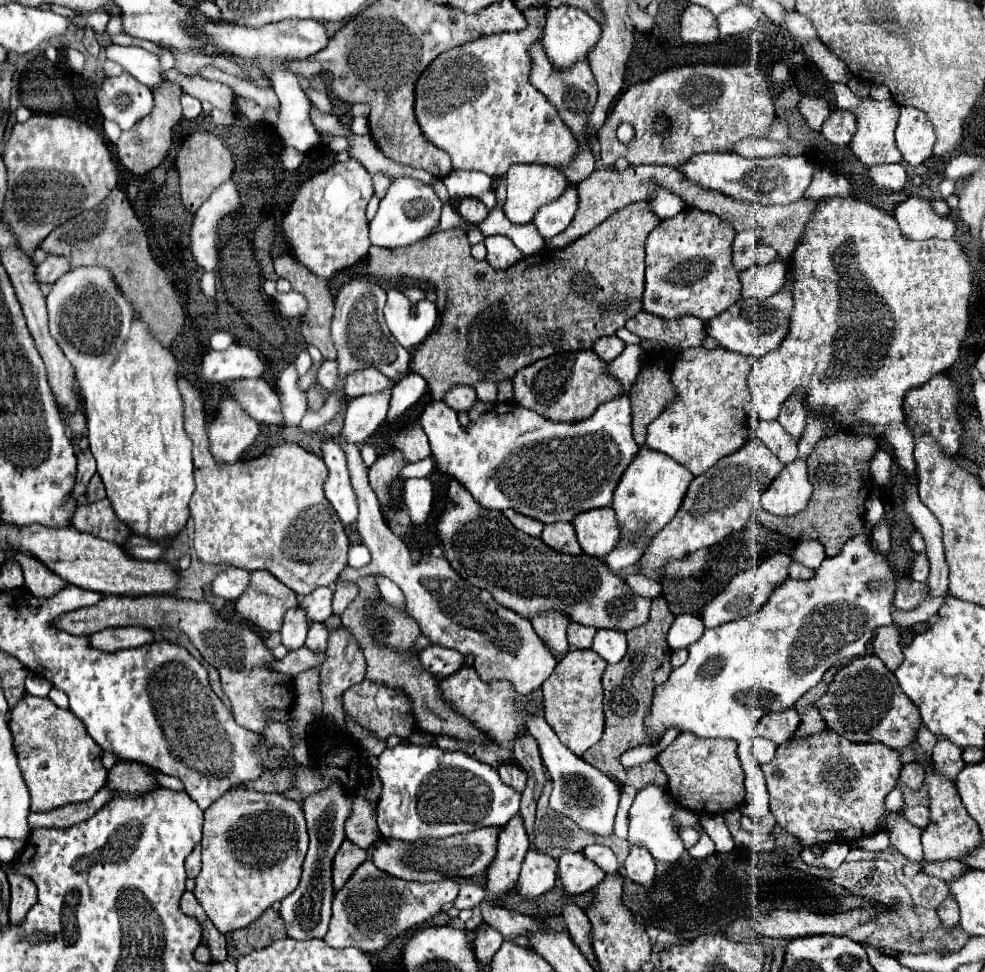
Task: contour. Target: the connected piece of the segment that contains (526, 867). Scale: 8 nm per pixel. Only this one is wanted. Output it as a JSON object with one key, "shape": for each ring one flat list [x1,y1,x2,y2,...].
{"shape":[[529,849,523,859,517,891,527,899,535,899,553,889,555,879,557,879,557,861,549,855,537,853,535,849]]}

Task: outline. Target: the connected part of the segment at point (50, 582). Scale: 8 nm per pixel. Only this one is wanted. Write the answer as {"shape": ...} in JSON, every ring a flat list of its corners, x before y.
{"shape":[[19,553,19,555,13,555,13,559,21,565,25,573,25,589,31,595,47,599,51,595,57,595,65,587,65,581,61,577,53,575,47,567,37,563,37,559,33,559,31,555]]}

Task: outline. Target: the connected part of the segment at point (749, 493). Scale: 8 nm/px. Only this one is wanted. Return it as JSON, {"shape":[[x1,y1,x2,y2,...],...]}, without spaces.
{"shape":[[755,439,745,443,745,447,741,447,733,455,719,459,707,473,695,477,689,483,677,515,669,521,669,525,661,529,661,533,653,537,649,549,637,561,639,573,657,581,661,579,661,571,669,561,679,561,697,549,719,543,733,531,741,531,747,525,751,513,761,509,761,493,765,491,765,487,769,487,769,483,783,467,785,465,781,465,777,457,761,441]]}

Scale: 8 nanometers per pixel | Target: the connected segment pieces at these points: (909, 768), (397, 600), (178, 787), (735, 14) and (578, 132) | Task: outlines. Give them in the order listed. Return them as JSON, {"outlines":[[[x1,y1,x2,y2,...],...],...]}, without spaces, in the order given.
{"outlines":[[[919,763,903,765,903,769,899,773,899,781,901,781,901,785,909,787,911,791,921,789,921,785,923,785,923,767]],[[376,574,375,578,383,599,387,599,387,601,393,603,393,605,401,605,401,607,405,605,405,601,403,601,405,597,401,595,401,589,399,589,395,583,381,574]],[[159,772,156,775,156,779,159,785,162,787,175,790,175,791,185,791,183,784,176,777,165,775]],[[743,3,737,5,737,7,733,7,733,9,723,11,717,17,717,25,719,25,719,35,721,37,745,33,745,31,757,27,757,23,759,23,757,11,753,11,753,7,743,5]],[[541,39,529,47,529,57,531,57,531,73,529,73,529,81,535,89,539,89,557,109,559,117,571,127,573,135,577,139,585,137,585,119,589,117,589,111,593,109,593,103,597,99,597,83,593,79,591,67,587,63,587,59,577,61,573,67,569,69,555,69,553,63,547,59,547,53,543,49]]]}

